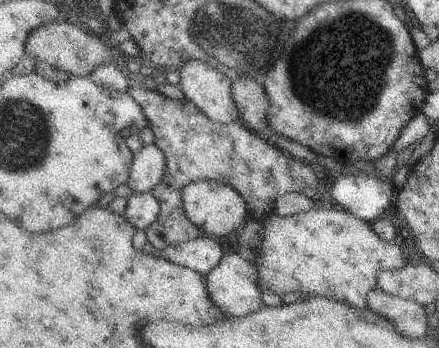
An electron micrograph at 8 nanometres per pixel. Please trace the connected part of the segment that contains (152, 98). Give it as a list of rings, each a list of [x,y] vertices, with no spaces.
[[[138,84],[130,89],[130,93],[151,120],[149,126],[156,135],[155,144],[169,158],[167,178],[152,192],[163,204],[163,212],[153,228],[147,231],[148,247],[164,251],[179,242],[205,236],[202,228],[187,216],[185,210],[184,192],[194,182],[215,179],[235,188],[247,199],[250,216],[263,221],[276,212],[280,198],[319,186],[319,176],[309,162],[289,154],[277,145],[269,144],[243,119],[237,123],[217,122],[193,100],[172,100],[157,90],[148,90]]]

